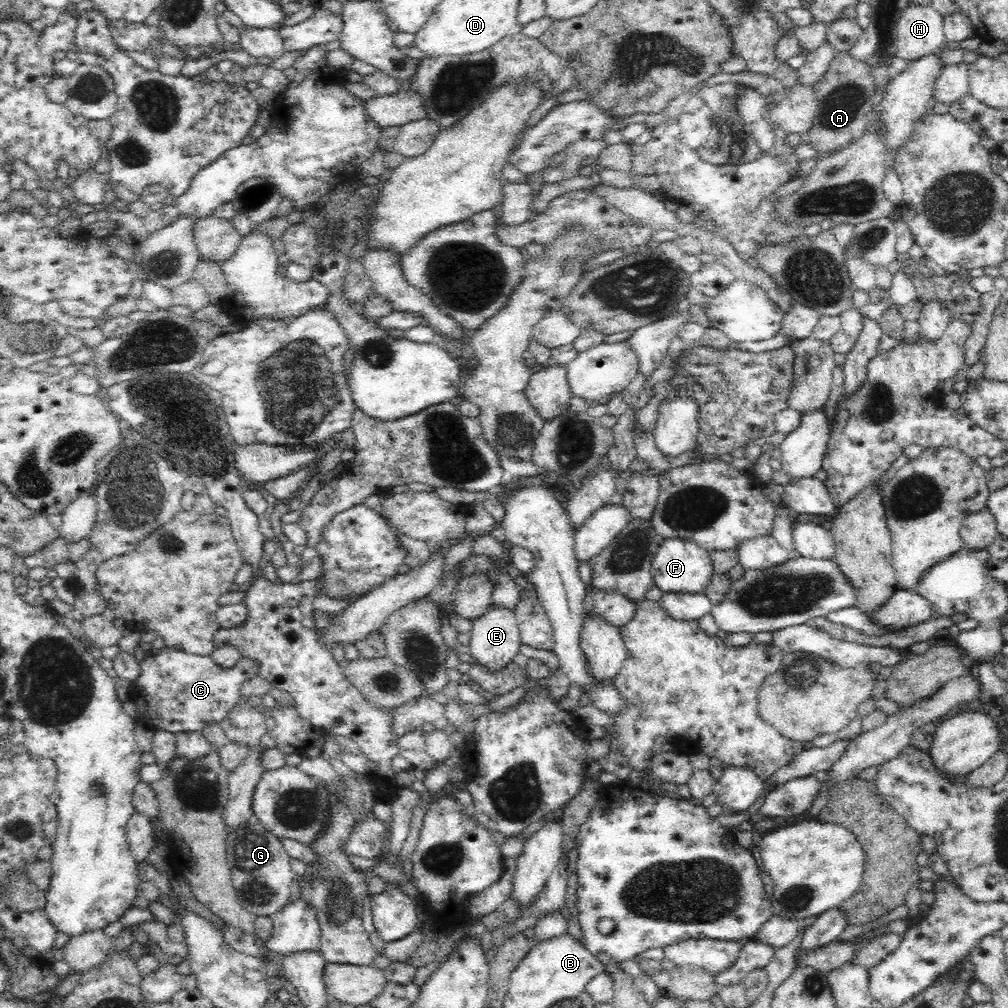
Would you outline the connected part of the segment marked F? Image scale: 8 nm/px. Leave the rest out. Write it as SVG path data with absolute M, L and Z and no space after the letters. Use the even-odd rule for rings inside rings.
M664 539L651 562L651 575L654 584L663 593L704 593L714 573L709 551L700 548L700 545L693 540Z

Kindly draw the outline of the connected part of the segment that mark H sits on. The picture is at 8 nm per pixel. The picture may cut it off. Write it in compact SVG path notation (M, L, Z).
M929 4L905 8L896 24L896 55L910 63L940 50L946 42L943 18Z

